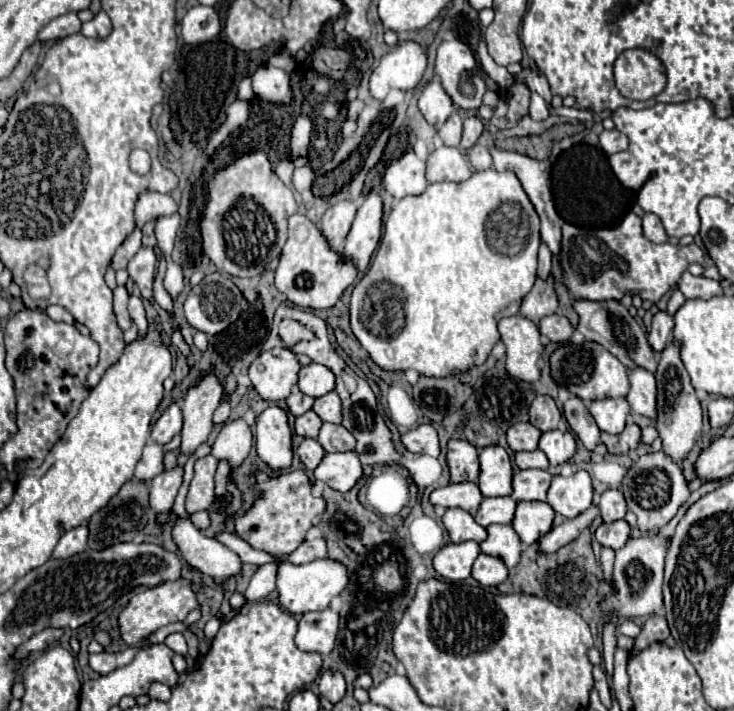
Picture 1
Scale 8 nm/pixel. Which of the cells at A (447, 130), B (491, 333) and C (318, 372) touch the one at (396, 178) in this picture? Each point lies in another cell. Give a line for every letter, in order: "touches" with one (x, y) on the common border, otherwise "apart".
A: apart
B: touches (414, 194)
C: apart

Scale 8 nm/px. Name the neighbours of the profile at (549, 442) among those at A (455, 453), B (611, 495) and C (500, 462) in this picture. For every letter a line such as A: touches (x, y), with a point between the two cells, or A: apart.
A: apart
B: apart
C: apart

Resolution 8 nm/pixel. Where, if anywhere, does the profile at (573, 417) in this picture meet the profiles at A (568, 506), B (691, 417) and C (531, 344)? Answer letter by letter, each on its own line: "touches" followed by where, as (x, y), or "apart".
A: apart
B: apart
C: apart

